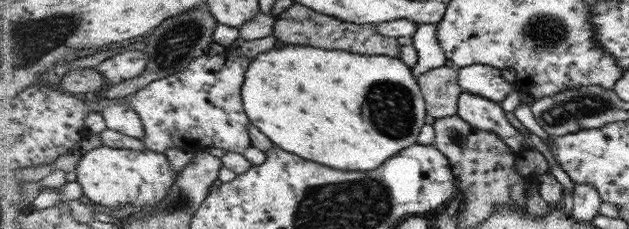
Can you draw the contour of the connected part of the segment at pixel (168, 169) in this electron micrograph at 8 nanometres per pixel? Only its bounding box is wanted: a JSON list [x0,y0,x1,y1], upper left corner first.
[76,145,181,210]

